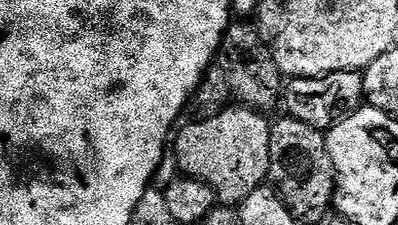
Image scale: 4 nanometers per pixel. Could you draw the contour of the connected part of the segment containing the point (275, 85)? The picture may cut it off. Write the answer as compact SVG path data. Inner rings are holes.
M232 22L227 25L227 33L223 35L223 41L219 47L217 65L224 71L232 97L242 107L266 113L267 108L273 107L278 100L280 103L281 93L285 88L285 77L273 58L268 41L259 37L254 23Z

